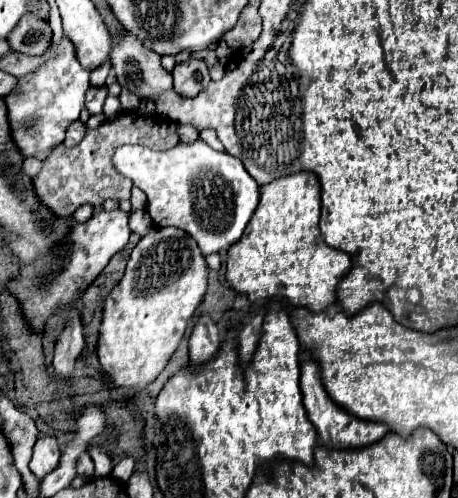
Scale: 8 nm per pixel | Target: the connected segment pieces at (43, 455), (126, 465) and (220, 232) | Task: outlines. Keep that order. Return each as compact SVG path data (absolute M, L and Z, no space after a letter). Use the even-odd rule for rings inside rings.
M38 434L38 440L34 444L34 454L30 460L30 470L38 480L44 480L60 462L60 448L56 444L54 436Z
M124 458L124 460L120 460L114 466L112 476L118 478L118 480L122 480L122 482L128 482L128 478L132 476L132 472L134 472L134 458Z
M196 140L192 144L178 144L176 148L170 148L166 152L154 152L146 146L140 144L128 144L116 148L112 156L114 168L124 176L134 182L144 194L148 196L148 214L156 226L176 226L194 236L198 242L200 250L204 256L216 254L220 250L228 250L232 244L236 244L246 230L260 198L260 188L258 184L250 178L242 162L226 152L216 152L212 150L206 142Z

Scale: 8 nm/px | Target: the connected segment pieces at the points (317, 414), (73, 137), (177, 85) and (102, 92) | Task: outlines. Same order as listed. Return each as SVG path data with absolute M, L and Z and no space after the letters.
M302 354L302 358L300 358L300 370L302 370L302 374L300 374L300 390L302 390L302 396L304 396L304 408L308 412L308 420L314 424L314 428L318 432L318 438L320 438L322 446L332 448L332 450L366 448L366 446L376 444L378 440L382 440L382 436L390 434L390 428L386 424L360 420L360 418L348 414L346 410L342 410L340 406L336 406L328 398L326 390L322 388L318 366L316 366L316 362L308 354Z
M76 120L70 128L68 128L68 132L66 132L66 138L64 138L64 146L76 146L76 144L80 144L80 140L82 140L82 136L84 136L84 130L86 130L86 126L80 122L80 120Z
M190 58L188 62L176 64L172 76L174 76L174 90L184 98L196 98L210 84L208 66L204 64L204 60L198 58Z
M106 86L104 88L88 88L88 92L86 92L86 110L90 114L102 114L102 106L104 106L106 96L108 96Z

